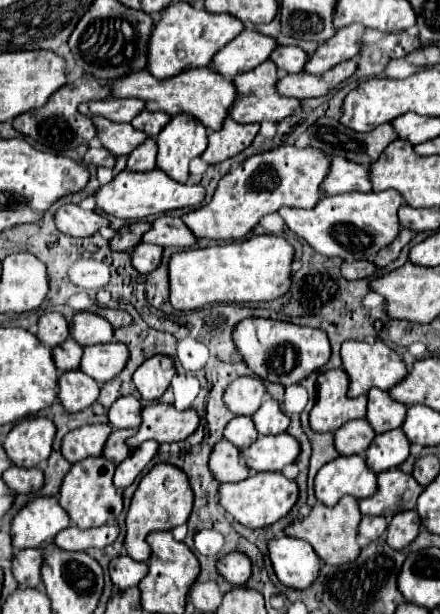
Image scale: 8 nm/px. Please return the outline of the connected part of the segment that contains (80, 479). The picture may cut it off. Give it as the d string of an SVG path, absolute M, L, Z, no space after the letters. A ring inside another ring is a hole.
M88 457L74 463L68 475L64 477L58 501L78 529L92 529L98 525L116 523L118 515L122 513L124 499L122 491L114 487L112 477L114 477L114 463L104 457Z

